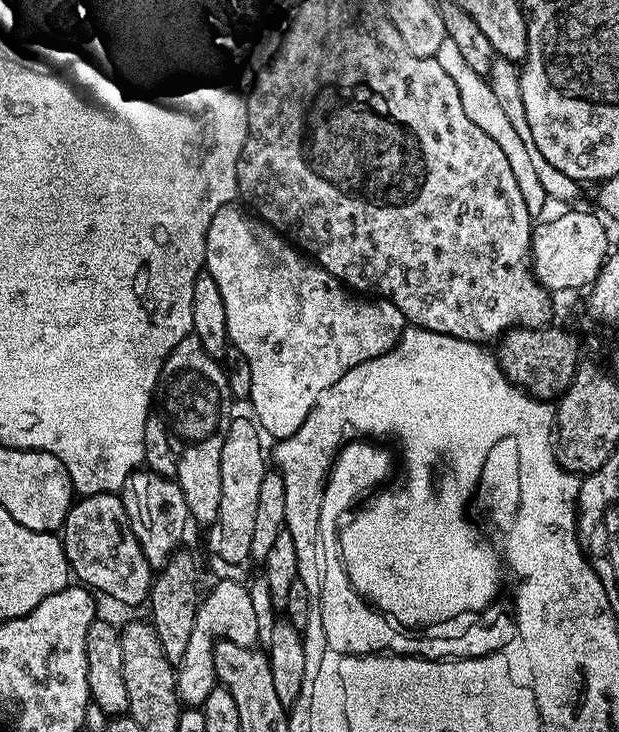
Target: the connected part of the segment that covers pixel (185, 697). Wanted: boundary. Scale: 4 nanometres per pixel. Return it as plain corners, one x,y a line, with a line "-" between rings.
222,580
209,593
207,591
197,608
186,653
177,667
176,690
181,703
187,707
201,707
209,697
210,690
217,687
213,658
215,641
227,639
237,642
239,638
250,638
257,643
259,628
258,610
246,587
234,580

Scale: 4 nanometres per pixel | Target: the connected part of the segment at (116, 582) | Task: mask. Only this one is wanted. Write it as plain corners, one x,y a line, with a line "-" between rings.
117,493
80,496
66,514
62,539
71,575
75,579
77,576
81,585
97,593
105,592
120,604
143,605
147,601
152,593
154,569
146,562
146,554
142,554
142,546
138,546
138,538
134,538
126,506

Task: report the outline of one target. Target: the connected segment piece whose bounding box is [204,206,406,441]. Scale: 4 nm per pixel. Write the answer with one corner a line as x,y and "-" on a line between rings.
229,206
218,210
218,214
210,222
206,234
204,266
206,275
214,278
214,282
218,282
218,290
222,294
222,303
226,305
226,330
231,347
242,350
246,362
250,362
250,382
252,383
250,405
252,404
253,412
251,415
254,417
255,423
267,435
268,432
272,435
273,441
285,440
300,429
302,422
306,422
310,410
314,410
318,398
322,394
326,394
326,390
330,390
330,386
334,386
334,382
338,382
338,378
342,378
342,374
354,370
354,366
358,366
362,362
370,362
374,358
389,352
406,331
406,321
402,310
398,310
398,306
394,306
389,300
361,298
359,295
353,294
345,285
332,277
325,268
321,268
319,264
301,255
279,232
269,228
267,224
261,222
255,215
249,214
243,207
240,207
241,209
236,207

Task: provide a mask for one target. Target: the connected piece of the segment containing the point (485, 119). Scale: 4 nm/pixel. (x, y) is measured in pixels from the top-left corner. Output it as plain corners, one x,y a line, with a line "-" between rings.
454,47
440,48
435,59
442,66
442,70
446,70
446,74
450,74
450,78
454,78
454,86
458,86
458,94
462,97
462,107
465,108
470,122
474,122
474,126
478,126
486,134
490,134
490,138
494,138
494,142
498,142
502,154
506,154
506,162
510,162
510,170
518,182
518,190
522,190
522,198
526,198
526,206
529,212
539,214
544,208
544,202
546,203
542,184
538,180
537,171
534,170
525,143
519,138
514,126
510,126
505,111
502,110
501,106
498,106
498,99
495,98
489,81
485,77
479,76
466,62
466,58
462,58
462,53

